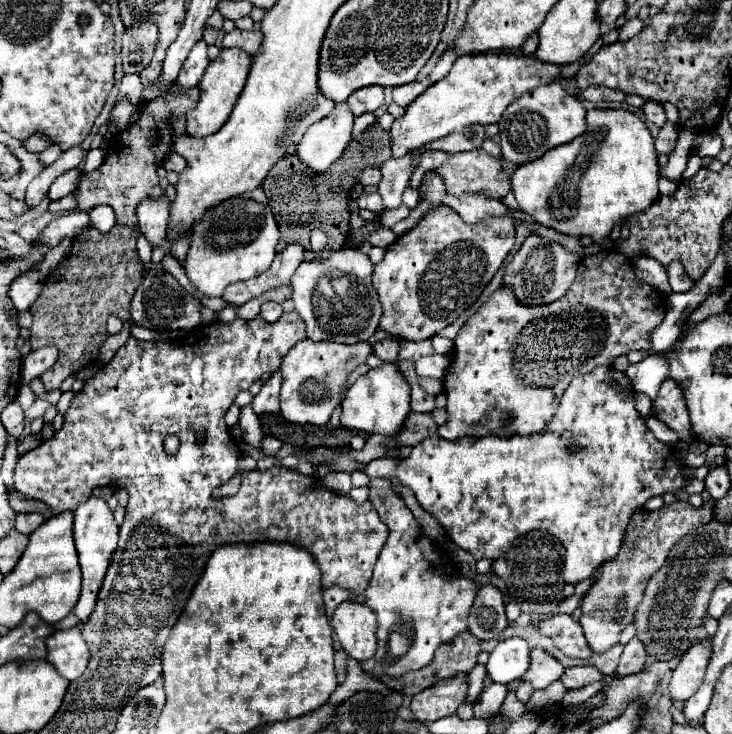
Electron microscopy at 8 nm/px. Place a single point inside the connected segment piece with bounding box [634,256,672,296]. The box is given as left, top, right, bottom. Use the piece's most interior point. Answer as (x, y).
(652, 272)

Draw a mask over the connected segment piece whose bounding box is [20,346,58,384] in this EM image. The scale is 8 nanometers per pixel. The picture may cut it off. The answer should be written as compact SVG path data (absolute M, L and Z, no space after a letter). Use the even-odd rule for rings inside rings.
M50 346L30 352L30 354L22 360L22 368L20 368L22 384L30 384L30 380L40 378L42 372L46 372L48 368L54 366L56 358L58 358L56 348L50 348Z

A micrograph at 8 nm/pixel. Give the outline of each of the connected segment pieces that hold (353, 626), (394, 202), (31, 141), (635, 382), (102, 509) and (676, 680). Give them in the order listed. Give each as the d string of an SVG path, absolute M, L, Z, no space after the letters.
M342 602L332 620L334 632L350 658L364 662L376 652L376 614L366 604Z
M414 150L412 154L406 154L404 158L390 158L380 166L382 180L378 184L378 194L382 196L388 210L400 206L402 192L414 172L414 168L418 166L418 162L422 158L422 154L418 150Z
M34 134L34 138L28 138L26 142L22 142L24 144L24 148L28 150L28 152L42 152L48 144L46 144L46 140L40 136L40 134Z
M650 354L646 360L638 364L630 364L626 374L636 392L648 394L652 400L658 394L660 382L664 382L664 370L668 370L668 362L664 354Z
M90 498L88 502L84 502L76 508L74 534L76 534L76 550L78 550L80 566L82 566L82 594L80 594L80 600L72 612L78 618L78 622L82 624L92 616L98 592L102 588L102 580L106 576L106 570L112 562L112 554L116 552L116 544L118 544L118 524L114 522L112 510L108 508L106 500Z
M702 638L690 646L690 650L680 658L670 680L670 698L686 702L700 686L708 660L712 656L710 638Z

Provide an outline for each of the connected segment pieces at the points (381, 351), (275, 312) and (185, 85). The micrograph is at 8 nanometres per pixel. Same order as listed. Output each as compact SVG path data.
M386 338L374 346L374 354L382 362L390 362L390 364L394 364L398 360L398 350L400 350L400 344L394 338Z
M264 302L260 316L264 316L266 322L276 322L282 316L282 306L278 302Z
M200 40L196 42L196 46L192 48L192 52L188 54L182 70L180 70L180 76L176 78L176 86L180 88L180 92L188 92L190 88L198 86L204 70L208 66L208 56L206 56L206 42Z

